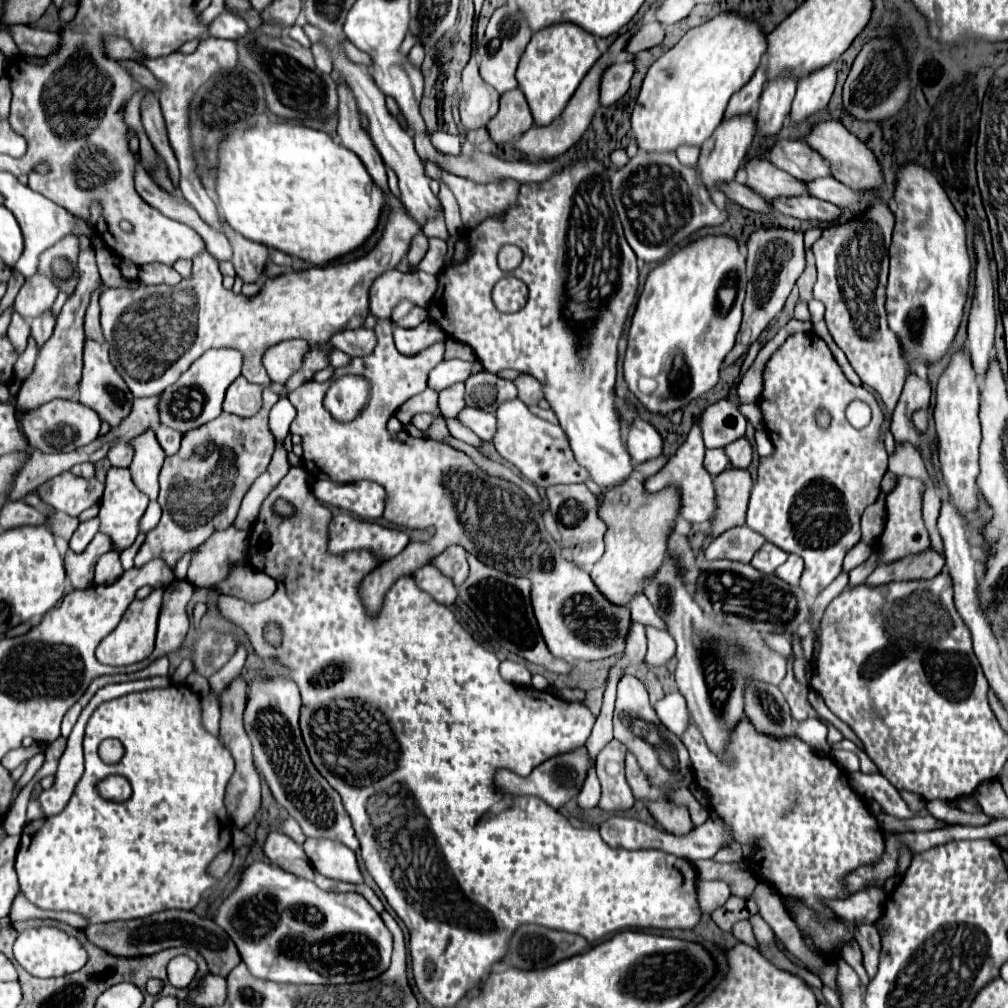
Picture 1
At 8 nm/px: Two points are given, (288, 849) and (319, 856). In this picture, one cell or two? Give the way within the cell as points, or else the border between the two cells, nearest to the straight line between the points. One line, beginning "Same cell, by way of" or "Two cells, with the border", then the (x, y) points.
Two cells, with the border (303, 845), (303, 849), (305, 851), (305, 854), (307, 855), (308, 860), (312, 863), (312, 866), (323, 877), (332, 880), (339, 880), (342, 882)

